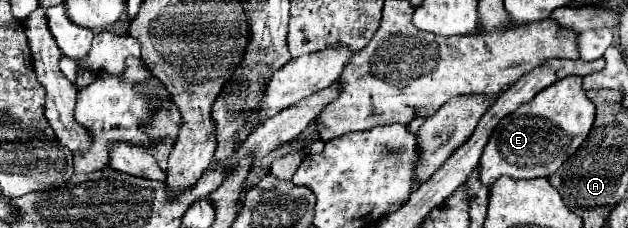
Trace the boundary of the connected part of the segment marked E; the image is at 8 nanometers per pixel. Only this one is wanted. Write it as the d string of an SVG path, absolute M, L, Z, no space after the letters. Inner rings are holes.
M562 78L562 82L548 86L534 100L500 120L480 158L480 182L490 188L504 174L512 178L552 176L580 148L592 128L592 122L594 104L582 90L582 78Z

